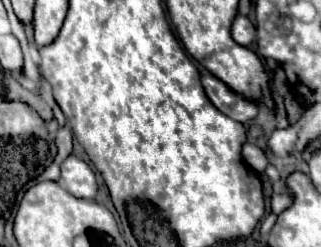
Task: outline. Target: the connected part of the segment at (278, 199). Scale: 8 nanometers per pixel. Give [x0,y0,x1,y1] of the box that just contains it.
[270,194,292,214]

